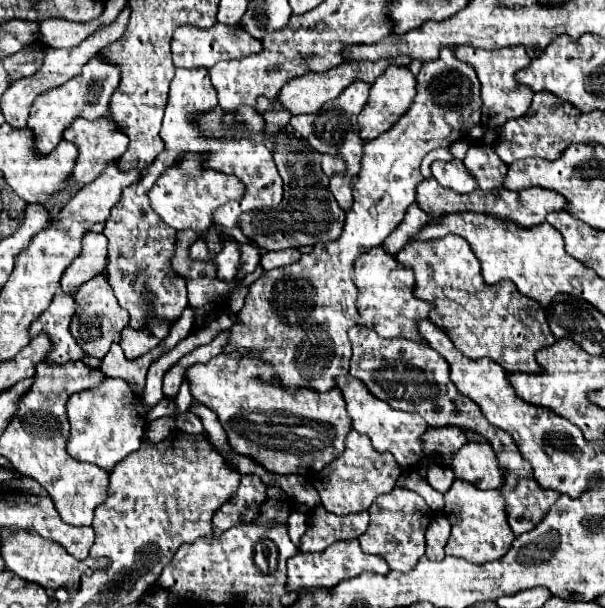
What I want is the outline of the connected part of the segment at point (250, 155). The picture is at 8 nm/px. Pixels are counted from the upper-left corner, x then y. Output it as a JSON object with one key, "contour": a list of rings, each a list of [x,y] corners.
{"contour":[[[221,141],[221,147],[211,153],[211,157],[205,161],[205,167],[211,167],[211,169],[223,171],[223,173],[233,173],[247,185],[247,193],[241,201],[227,203],[213,213],[213,223],[217,223],[217,225],[239,227],[239,217],[245,211],[277,207],[283,201],[283,181],[275,167],[273,155],[265,145],[251,145],[249,141]]]}

